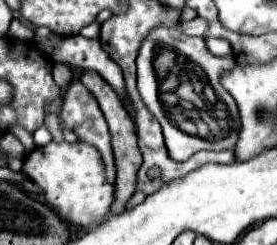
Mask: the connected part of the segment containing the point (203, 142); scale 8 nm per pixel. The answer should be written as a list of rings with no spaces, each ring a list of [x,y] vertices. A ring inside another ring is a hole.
[[[179,25],[155,27],[143,39],[137,55],[137,87],[147,109],[163,127],[165,147],[173,161],[185,161],[203,149],[231,149],[237,143],[237,133],[241,129],[237,105],[219,83],[221,69],[231,67],[233,57],[211,55],[203,43],[203,37],[187,37]],[[165,53],[173,53],[175,63],[171,69],[163,71],[155,67],[155,59]],[[173,75],[179,75],[177,85],[173,85]]]

